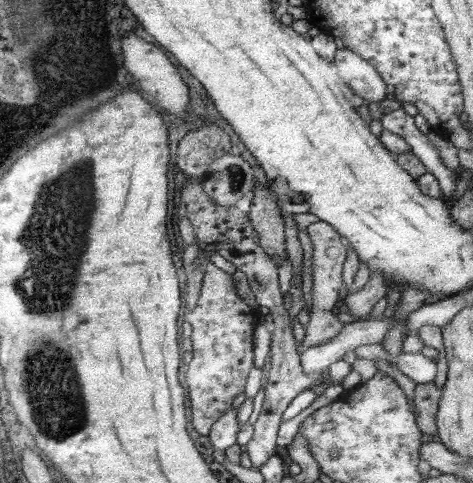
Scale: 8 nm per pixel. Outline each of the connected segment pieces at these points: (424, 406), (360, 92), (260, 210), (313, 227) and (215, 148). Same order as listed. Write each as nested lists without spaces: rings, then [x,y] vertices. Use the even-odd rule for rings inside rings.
[[[435,382],[418,384],[414,394],[414,412],[420,429],[433,435],[438,432],[436,414],[438,413],[442,389]]]
[[[345,47],[336,52],[334,64],[339,67],[345,84],[364,102],[379,102],[387,96],[387,82],[376,66],[361,58],[357,52]]]
[[[255,185],[253,203],[251,205],[250,219],[257,233],[260,234],[258,242],[267,254],[274,258],[280,267],[287,260],[287,242],[285,242],[285,220],[282,210],[277,204],[278,198],[266,185]]]
[[[315,221],[306,228],[308,236],[313,244],[313,263],[312,263],[312,310],[309,324],[305,327],[305,337],[301,341],[301,352],[313,346],[319,346],[329,342],[332,338],[339,336],[345,328],[345,324],[337,319],[331,308],[338,306],[341,300],[343,282],[343,264],[347,262],[348,238],[341,236],[331,224],[323,221]]]
[[[201,126],[178,142],[176,165],[187,174],[202,178],[212,162],[231,152],[231,144],[229,134],[221,126]]]

